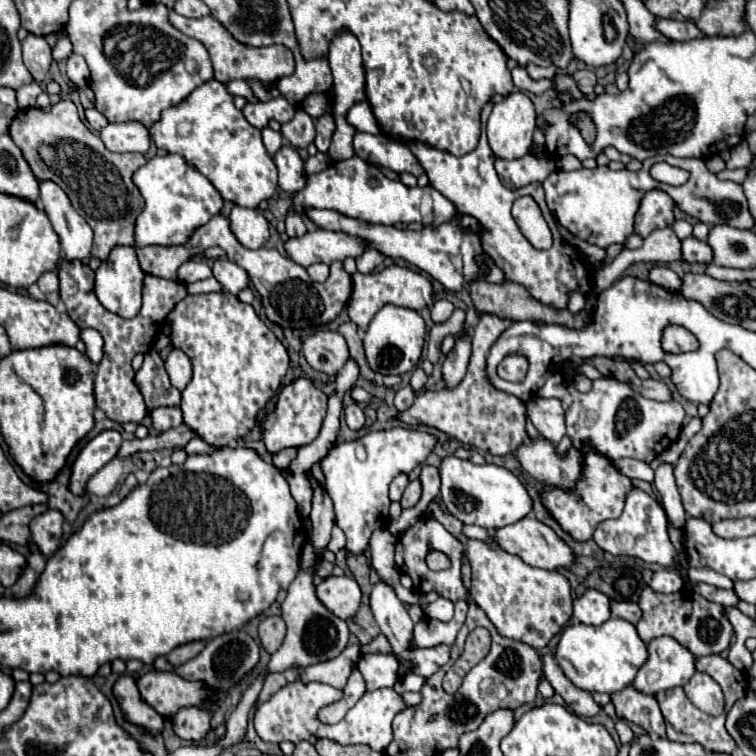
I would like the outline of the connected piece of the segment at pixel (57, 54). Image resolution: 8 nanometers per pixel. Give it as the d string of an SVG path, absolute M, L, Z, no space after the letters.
M62 34L62 36L56 40L56 44L52 46L52 58L54 58L56 62L60 62L62 58L68 58L70 54L72 54L72 42L70 42L68 34Z

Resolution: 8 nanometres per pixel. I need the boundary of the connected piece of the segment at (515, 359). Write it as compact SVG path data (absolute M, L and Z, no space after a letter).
M508 354L508 358L498 366L498 374L504 380L521 382L527 374L529 364L524 356Z

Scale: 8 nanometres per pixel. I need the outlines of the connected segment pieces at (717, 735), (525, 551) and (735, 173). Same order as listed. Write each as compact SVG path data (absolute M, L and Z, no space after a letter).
M682 688L658 692L656 700L660 704L664 720L684 738L702 744L708 752L730 754L736 748L734 738L730 738L724 726L726 712L716 718L704 714L702 710L692 706Z
M526 516L516 524L496 530L494 538L506 552L520 556L528 566L536 566L536 568L544 568L544 570L558 570L558 568L568 568L576 562L574 550L550 526L538 522L532 516Z
M736 168L736 170L722 170L720 174L718 174L718 178L722 178L722 180L732 180L732 182L742 182L744 178L746 178L746 174L750 172L750 168Z

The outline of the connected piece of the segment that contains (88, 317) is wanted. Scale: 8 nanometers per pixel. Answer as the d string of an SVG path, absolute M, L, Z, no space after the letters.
M60 258L58 266L58 276L60 276L60 298L66 306L68 316L72 322L80 328L94 328L102 334L104 338L104 356L98 364L96 378L94 378L94 396L96 396L96 406L114 422L126 424L126 422L142 422L142 418L148 414L144 406L144 398L140 390L134 384L134 370L132 370L132 358L138 352L148 352L158 338L164 320L168 312L188 294L186 288L180 282L172 280L162 280L154 276L146 276L144 280L144 302L140 316L132 320L124 320L112 312L108 312L96 298L94 294L94 272L88 264L82 264L78 260L66 260Z

